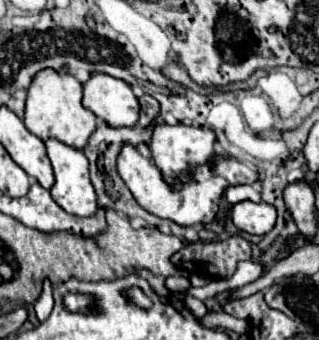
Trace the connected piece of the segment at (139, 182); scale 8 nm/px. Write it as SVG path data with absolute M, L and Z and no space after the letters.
M132 145L122 147L122 151L118 155L118 173L124 179L126 187L130 189L130 193L134 195L134 199L138 201L140 207L144 207L146 211L150 211L156 217L170 219L170 221L174 221L182 227L194 227L194 225L210 223L216 217L218 201L228 187L232 187L232 185L252 185L252 183L260 181L260 175L254 169L250 169L248 165L244 165L236 159L222 159L220 157L214 169L210 169L206 165L196 167L192 171L192 179L188 179L186 185L180 191L172 191L164 183L158 167L152 165L146 157L142 157L136 151L136 147L132 147Z

